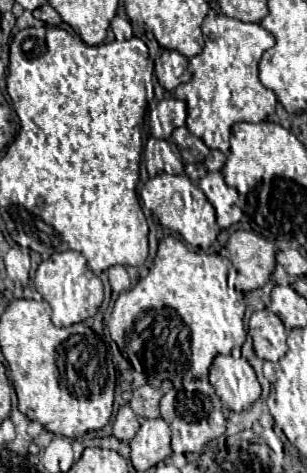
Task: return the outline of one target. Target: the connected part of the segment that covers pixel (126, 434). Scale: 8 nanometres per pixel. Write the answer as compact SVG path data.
M123 405L117 415L115 415L115 423L113 423L113 437L117 437L123 443L131 443L131 439L135 437L135 433L139 431L139 419L133 413L133 409L129 405Z

